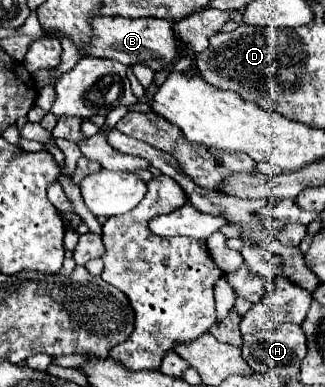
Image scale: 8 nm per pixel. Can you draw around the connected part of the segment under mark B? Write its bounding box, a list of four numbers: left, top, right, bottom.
[89,17,177,71]

